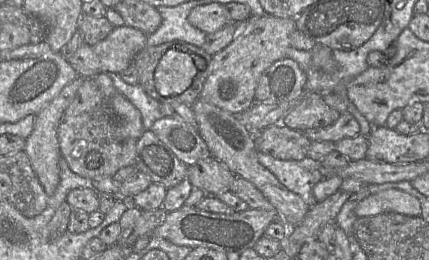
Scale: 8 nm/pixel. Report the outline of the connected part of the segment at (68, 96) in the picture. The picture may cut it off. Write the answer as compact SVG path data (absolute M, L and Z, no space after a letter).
M80 76L71 81L37 114L33 131L26 138L24 150L29 156L33 169L49 197L53 195L59 183L59 162L62 157L58 136L60 122L66 109L74 100L82 81L83 78Z

